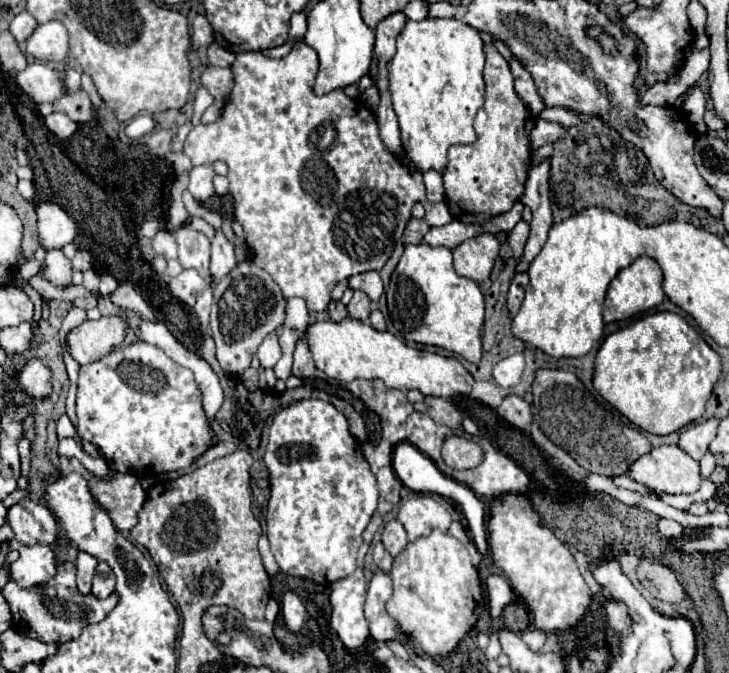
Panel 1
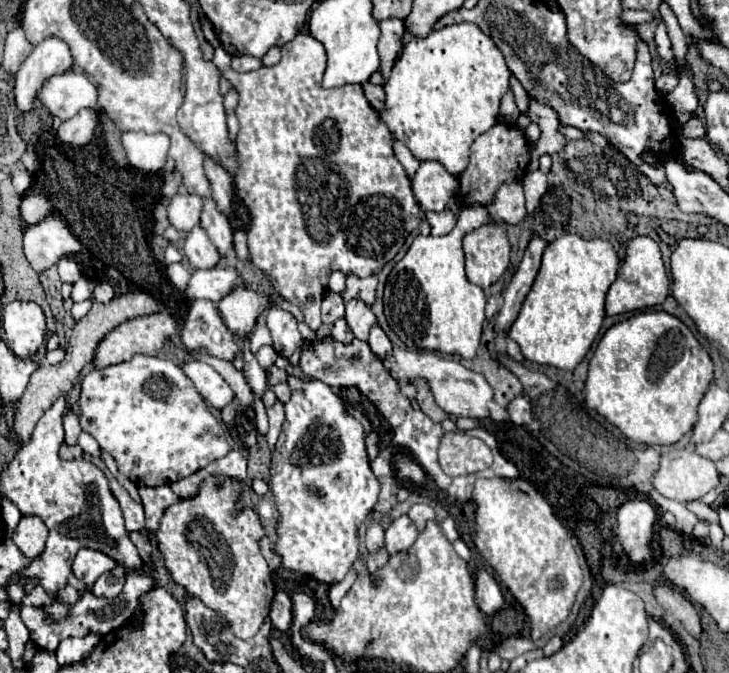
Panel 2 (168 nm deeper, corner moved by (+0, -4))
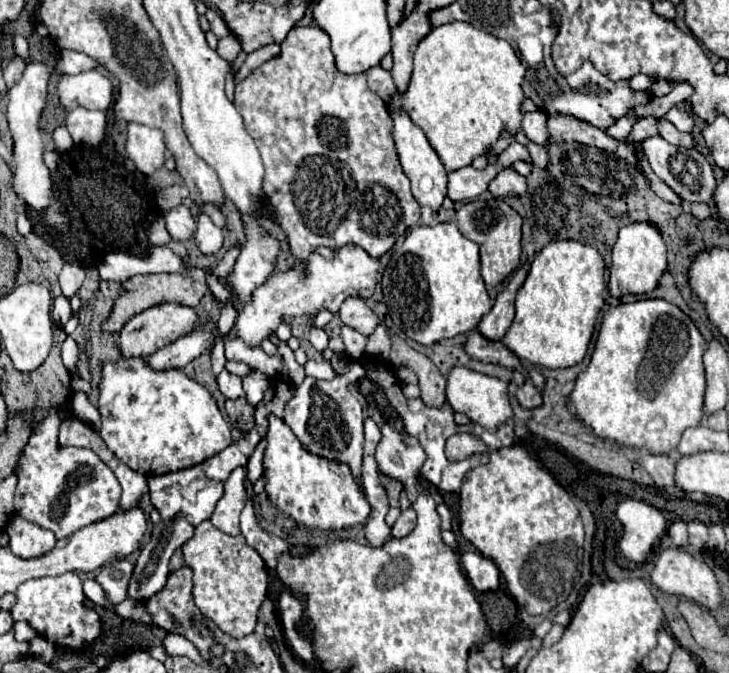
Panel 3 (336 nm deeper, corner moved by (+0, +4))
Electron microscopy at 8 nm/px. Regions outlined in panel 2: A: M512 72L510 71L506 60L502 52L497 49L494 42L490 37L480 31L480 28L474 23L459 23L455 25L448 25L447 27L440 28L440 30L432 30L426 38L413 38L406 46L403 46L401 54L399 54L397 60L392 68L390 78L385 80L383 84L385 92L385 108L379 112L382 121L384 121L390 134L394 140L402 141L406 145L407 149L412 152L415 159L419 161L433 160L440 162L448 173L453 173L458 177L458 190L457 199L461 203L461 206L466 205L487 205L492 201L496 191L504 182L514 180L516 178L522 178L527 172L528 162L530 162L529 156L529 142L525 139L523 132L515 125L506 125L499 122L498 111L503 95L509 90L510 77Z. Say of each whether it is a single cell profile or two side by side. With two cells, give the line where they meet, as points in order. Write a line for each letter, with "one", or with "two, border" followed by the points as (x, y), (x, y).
A: two, border (499, 122), (473, 141), (468, 150), (469, 163), (457, 175)

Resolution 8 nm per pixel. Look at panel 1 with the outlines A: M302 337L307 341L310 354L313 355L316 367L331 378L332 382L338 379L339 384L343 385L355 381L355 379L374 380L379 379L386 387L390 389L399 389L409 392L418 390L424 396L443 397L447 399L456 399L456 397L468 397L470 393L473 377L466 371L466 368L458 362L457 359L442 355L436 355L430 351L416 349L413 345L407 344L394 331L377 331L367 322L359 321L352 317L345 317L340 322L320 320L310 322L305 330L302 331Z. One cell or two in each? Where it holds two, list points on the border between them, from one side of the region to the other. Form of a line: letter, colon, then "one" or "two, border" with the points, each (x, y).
A: one

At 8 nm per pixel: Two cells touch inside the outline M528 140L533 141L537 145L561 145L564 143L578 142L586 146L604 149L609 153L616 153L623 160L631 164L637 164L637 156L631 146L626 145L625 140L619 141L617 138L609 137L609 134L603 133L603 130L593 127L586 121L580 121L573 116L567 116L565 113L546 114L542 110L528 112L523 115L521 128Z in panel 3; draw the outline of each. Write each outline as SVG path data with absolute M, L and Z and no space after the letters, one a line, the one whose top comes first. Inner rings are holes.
M542 110L528 112L523 115L521 128L528 140L537 145L547 146L548 133L546 127L547 114Z
M553 113L547 114L546 127L547 146L578 142L604 149L609 153L616 153L628 163L637 164L637 156L633 148L626 145L625 140L619 141L617 138L609 137L609 134L603 133L603 130L593 127L586 121L580 121L565 113Z

